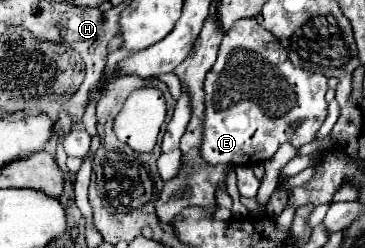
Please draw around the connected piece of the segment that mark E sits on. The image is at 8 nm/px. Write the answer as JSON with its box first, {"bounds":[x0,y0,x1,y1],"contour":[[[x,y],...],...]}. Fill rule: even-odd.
{"bounds":[200,18,328,166],"contour":[[[242,18],[240,22],[234,22],[232,24],[232,30],[228,30],[222,38],[222,44],[220,44],[220,50],[218,50],[218,60],[216,64],[210,68],[210,72],[206,74],[206,80],[204,80],[204,92],[206,92],[206,108],[204,108],[204,142],[200,146],[200,156],[204,158],[204,162],[210,162],[210,164],[228,164],[228,166],[250,166],[250,164],[256,164],[256,162],[264,162],[264,158],[272,158],[274,152],[278,150],[280,144],[284,142],[290,142],[294,148],[300,148],[308,142],[314,140],[316,136],[316,130],[322,126],[322,122],[326,120],[326,114],[328,114],[328,104],[324,100],[324,94],[326,94],[326,78],[322,74],[316,74],[316,72],[310,72],[310,70],[302,70],[302,68],[296,68],[292,66],[292,62],[288,60],[288,54],[284,50],[284,46],[280,46],[280,42],[268,32],[264,30],[256,18]],[[294,122],[300,122],[298,128],[294,128],[292,124]]]}

